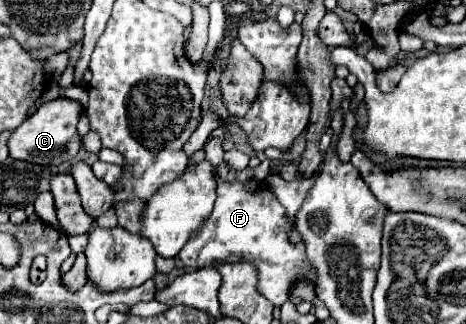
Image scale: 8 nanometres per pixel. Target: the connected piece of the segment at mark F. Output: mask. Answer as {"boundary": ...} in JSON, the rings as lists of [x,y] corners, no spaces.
{"boundary":[[[209,136],[201,150],[205,152],[205,160],[213,166],[217,180],[217,202],[209,220],[203,224],[203,230],[179,252],[179,260],[183,262],[183,266],[195,270],[223,262],[249,262],[257,268],[259,294],[273,302],[273,306],[283,306],[297,280],[309,284],[315,284],[317,280],[317,270],[311,266],[305,254],[305,244],[291,244],[289,236],[293,226],[285,208],[267,184],[259,184],[261,180],[227,182],[217,176],[217,166],[223,162],[225,152],[219,138]]]}

